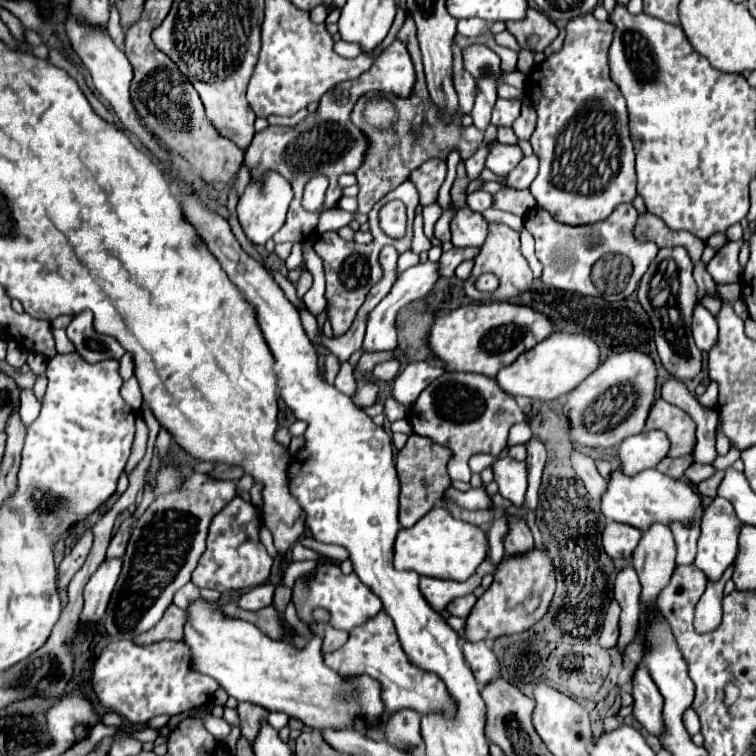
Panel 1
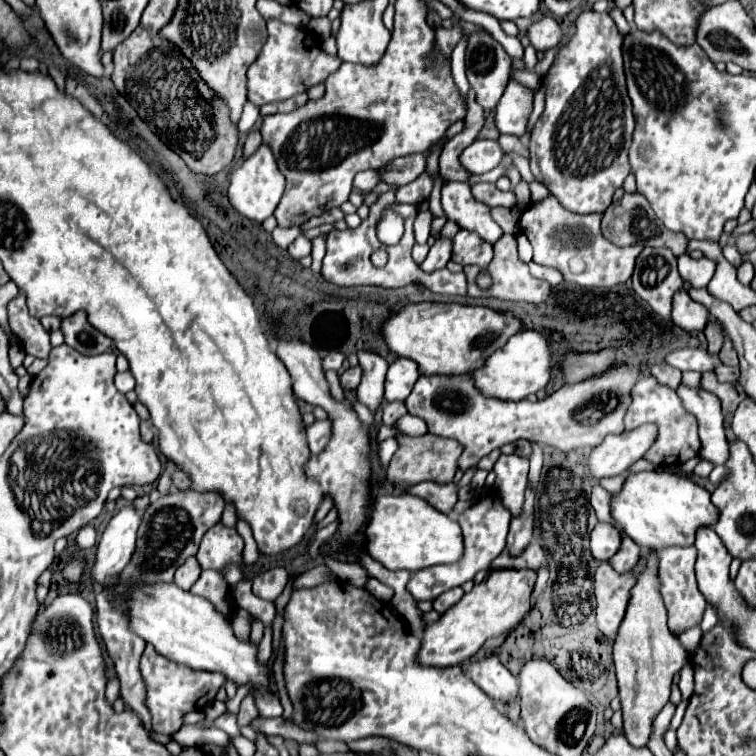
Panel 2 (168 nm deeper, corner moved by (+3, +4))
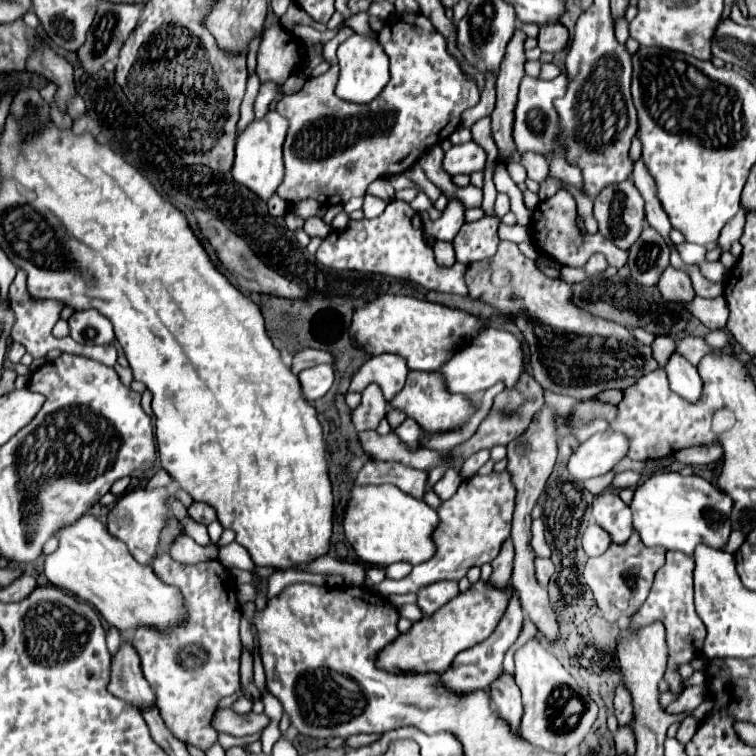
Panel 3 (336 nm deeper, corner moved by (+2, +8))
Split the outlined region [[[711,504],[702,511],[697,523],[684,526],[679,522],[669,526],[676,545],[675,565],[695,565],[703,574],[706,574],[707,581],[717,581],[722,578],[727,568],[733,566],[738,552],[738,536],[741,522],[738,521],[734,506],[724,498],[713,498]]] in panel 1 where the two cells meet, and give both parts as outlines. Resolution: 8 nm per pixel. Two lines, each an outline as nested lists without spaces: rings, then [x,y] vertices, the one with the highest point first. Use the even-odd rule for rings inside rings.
[[[713,498],[711,504],[702,511],[698,521],[700,535],[697,542],[697,556],[694,565],[706,574],[707,581],[717,581],[722,578],[727,568],[733,566],[738,552],[738,536],[741,522],[738,521],[734,506],[724,498]]]
[[[676,522],[672,523],[669,528],[673,534],[674,543],[676,545],[675,565],[694,565],[695,557],[697,556],[697,542],[701,532],[699,523],[684,526]]]

